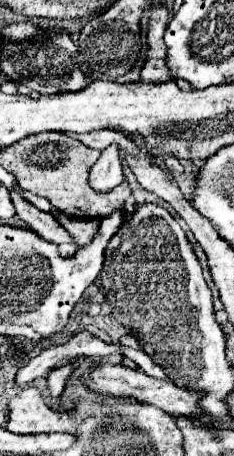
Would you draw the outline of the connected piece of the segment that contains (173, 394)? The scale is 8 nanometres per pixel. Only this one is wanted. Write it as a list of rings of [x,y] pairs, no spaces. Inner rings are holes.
[[[109,363],[99,365],[97,369],[91,371],[87,385],[91,389],[99,391],[99,393],[105,393],[105,395],[127,395],[127,397],[135,397],[135,399],[139,399],[143,403],[149,403],[149,405],[155,405],[155,407],[163,409],[169,415],[187,415],[187,417],[191,417],[191,415],[199,417],[201,415],[201,411],[197,409],[197,397],[199,397],[199,393],[191,393],[187,389],[175,387],[171,381],[155,379],[155,377],[145,375],[143,371],[127,369],[127,367],[121,367],[121,365],[109,365]]]

